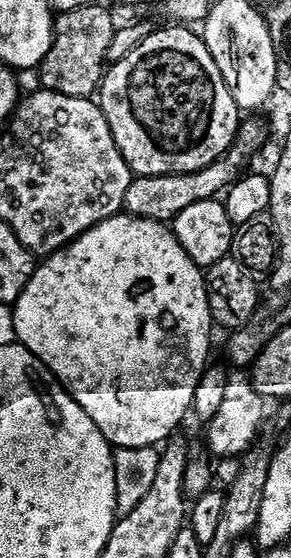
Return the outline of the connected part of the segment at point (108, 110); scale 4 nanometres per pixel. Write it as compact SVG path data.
M164 24L164 27L161 25L159 28L156 28L152 34L142 39L134 49L126 52L121 59L107 67L106 73L98 87L98 105L101 112L106 116L114 136L114 142L118 144L118 150L122 152L122 156L132 170L133 175L185 174L186 172L194 172L195 170L206 168L211 162L223 159L227 155L229 146L235 142L236 135L241 129L240 117L242 117L242 111L236 105L232 90L226 84L226 80L222 80L222 72L218 72L218 64L214 64L214 56L210 56L203 37L197 31L195 34L192 30L195 29L189 28L184 24Z

